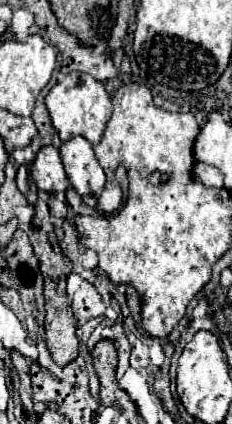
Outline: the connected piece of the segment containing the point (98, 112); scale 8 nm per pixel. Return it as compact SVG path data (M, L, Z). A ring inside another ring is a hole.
M71 72L61 82L57 82L45 96L45 106L49 110L53 128L57 130L61 142L67 142L75 136L87 138L91 144L99 144L103 128L111 118L111 98L105 86L89 74Z

